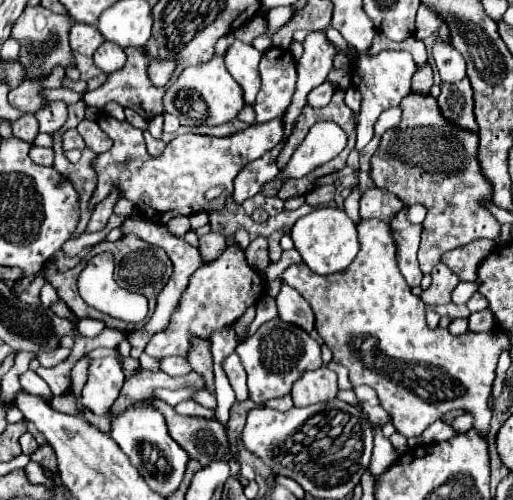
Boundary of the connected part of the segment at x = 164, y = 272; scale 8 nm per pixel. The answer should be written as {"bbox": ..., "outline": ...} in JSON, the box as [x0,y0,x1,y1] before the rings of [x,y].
{"bbox":[110,234,172,314],"outline":[[[126,234],[120,240],[110,242],[110,252],[114,254],[114,264],[116,264],[114,278],[116,278],[116,282],[126,290],[134,290],[134,292],[140,292],[142,296],[146,296],[148,306],[150,306],[150,314],[152,314],[154,304],[156,304],[156,296],[164,288],[164,284],[168,282],[168,278],[172,274],[172,262],[168,260],[166,252],[158,246],[142,242],[140,238],[134,238],[134,234]]]}

